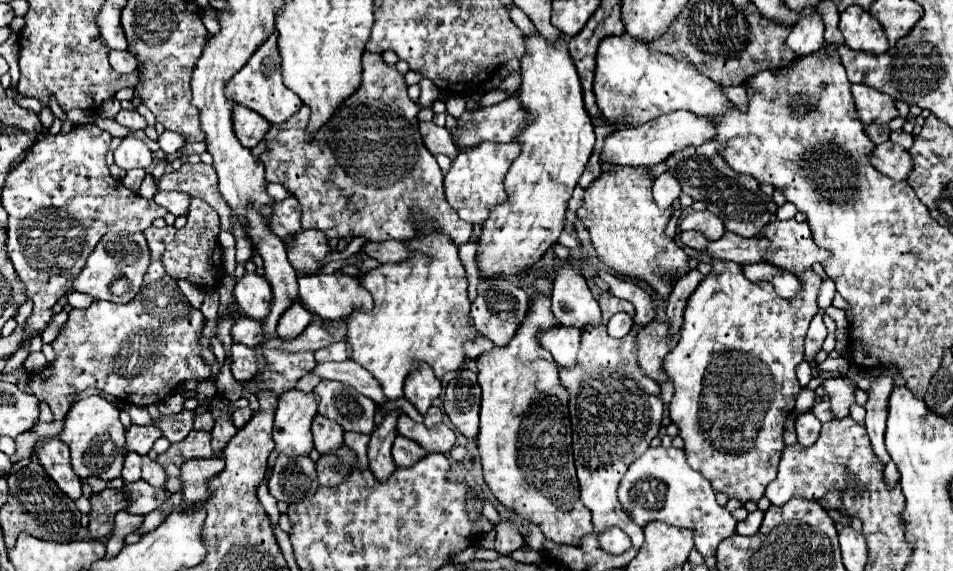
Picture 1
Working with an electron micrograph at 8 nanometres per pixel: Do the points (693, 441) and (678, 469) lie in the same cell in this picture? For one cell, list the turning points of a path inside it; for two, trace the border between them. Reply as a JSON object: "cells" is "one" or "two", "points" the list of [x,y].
{"cells":"two","points":[[683,449],[690,467],[694,471],[701,473],[702,477],[705,477],[710,482],[715,494]]}

